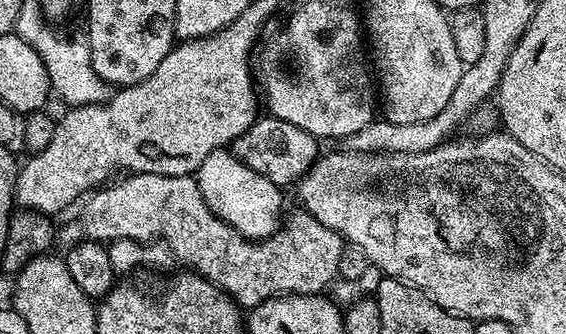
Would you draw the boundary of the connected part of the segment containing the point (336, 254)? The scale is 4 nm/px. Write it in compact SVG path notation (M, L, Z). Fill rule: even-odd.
M128 174L116 181L97 189L83 203L83 206L85 205L84 230L88 234L84 234L83 228L78 223L72 222L61 234L59 231L59 241L61 238L62 241L68 242L67 244L76 244L85 235L101 244L116 242L120 238L129 238L145 244L153 240L165 241L173 249L176 261L181 267L200 275L207 282L213 282L241 308L251 308L285 294L320 294L323 286L331 287L337 277L336 269L339 268L340 257L344 254L345 239L323 226L312 214L299 212L300 214L290 215L289 213L286 221L272 237L249 240L210 212L206 200L202 200L202 192L198 188L195 177Z

